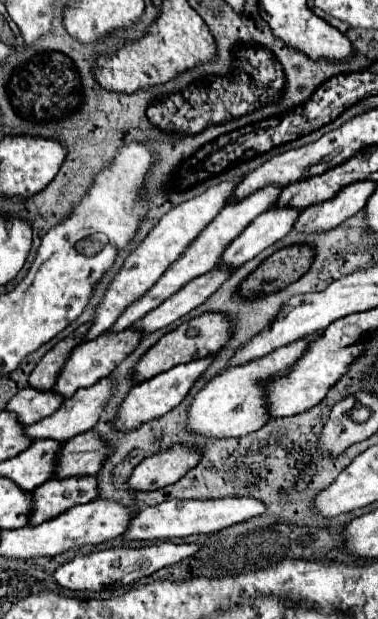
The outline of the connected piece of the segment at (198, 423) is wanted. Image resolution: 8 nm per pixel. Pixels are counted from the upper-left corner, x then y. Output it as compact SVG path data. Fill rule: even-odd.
M300 339L300 343L292 343L292 347L280 347L280 351L272 351L268 359L256 359L256 363L248 363L248 367L236 367L216 375L192 399L186 429L196 435L204 435L204 439L232 439L258 431L270 421L264 415L264 401L260 399L260 379L264 379L264 375L272 375L272 371L292 367L300 357L300 351L304 351L304 343L308 343L308 339Z

